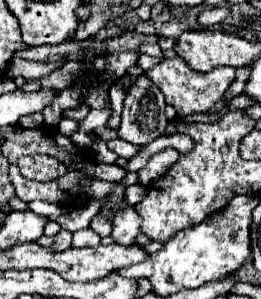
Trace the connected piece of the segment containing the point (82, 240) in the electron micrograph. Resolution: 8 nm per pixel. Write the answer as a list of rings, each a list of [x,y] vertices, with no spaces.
[[[82,229],[76,231],[72,237],[72,247],[90,247],[90,245],[98,245],[101,237],[98,237],[92,229]]]

